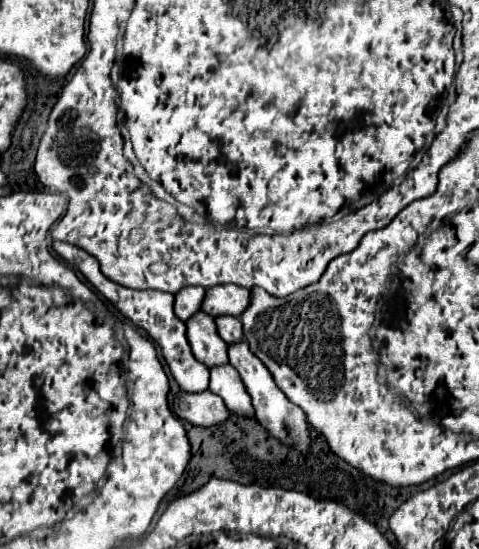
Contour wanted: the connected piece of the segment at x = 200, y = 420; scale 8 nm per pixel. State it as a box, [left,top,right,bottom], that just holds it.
[174,390,230,428]

